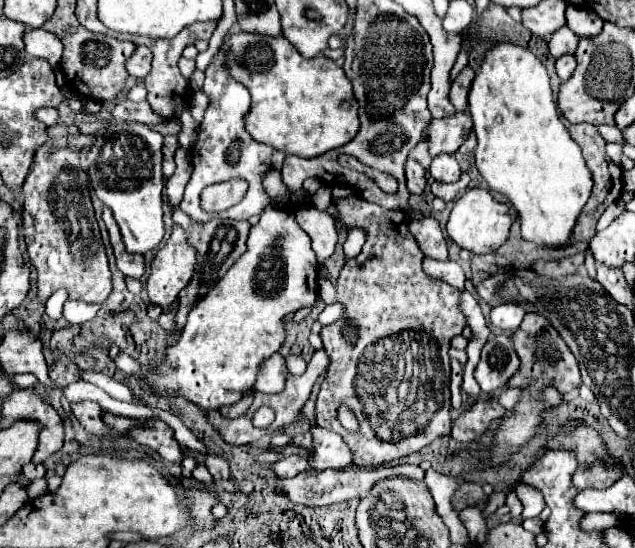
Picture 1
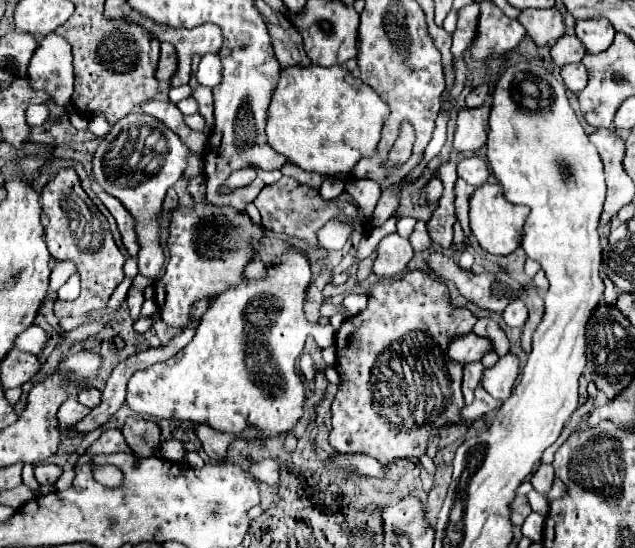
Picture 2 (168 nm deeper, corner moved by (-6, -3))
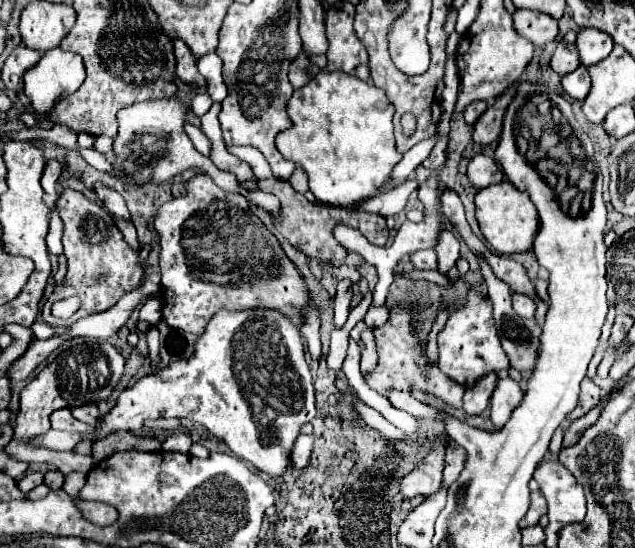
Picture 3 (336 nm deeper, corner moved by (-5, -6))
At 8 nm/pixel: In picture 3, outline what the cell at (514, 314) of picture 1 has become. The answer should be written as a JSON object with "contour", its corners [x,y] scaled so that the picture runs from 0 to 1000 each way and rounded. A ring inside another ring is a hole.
{"contour":[[[806,535],[806,560],[819,578],[841,578],[844,571],[841,542],[825,538],[825,535]]]}

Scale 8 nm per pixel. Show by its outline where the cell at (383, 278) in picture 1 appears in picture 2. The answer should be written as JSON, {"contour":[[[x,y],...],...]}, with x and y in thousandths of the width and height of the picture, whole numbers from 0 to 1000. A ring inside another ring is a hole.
{"contour":[[[647,493],[616,515],[591,515],[578,526],[578,544],[578,562],[543,584],[528,606],[528,672],[537,701],[521,737],[518,810],[528,825],[578,825],[600,847],[625,836],[660,836],[669,828],[682,785],[726,774],[729,668],[713,664],[701,650],[701,635],[713,613],[742,606],[751,577],[735,558],[717,558],[704,518],[666,493]]]}

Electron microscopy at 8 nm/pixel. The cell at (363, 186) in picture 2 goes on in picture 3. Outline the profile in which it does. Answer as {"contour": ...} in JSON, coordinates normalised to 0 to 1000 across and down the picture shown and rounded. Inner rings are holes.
{"contour":[[[680,250],[680,254],[661,257],[655,268],[649,268],[643,279],[636,279],[633,294],[624,301],[620,330],[639,330],[639,327],[646,323],[646,316],[652,316],[652,308],[677,283],[683,261],[687,261],[687,257],[683,257],[683,250]]]}

